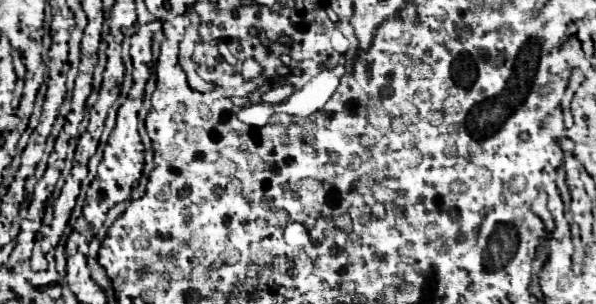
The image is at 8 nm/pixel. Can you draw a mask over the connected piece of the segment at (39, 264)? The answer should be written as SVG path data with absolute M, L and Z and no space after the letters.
M39 243L36 244L36 256L31 257L31 268L34 271L43 271L47 268L48 262Z

